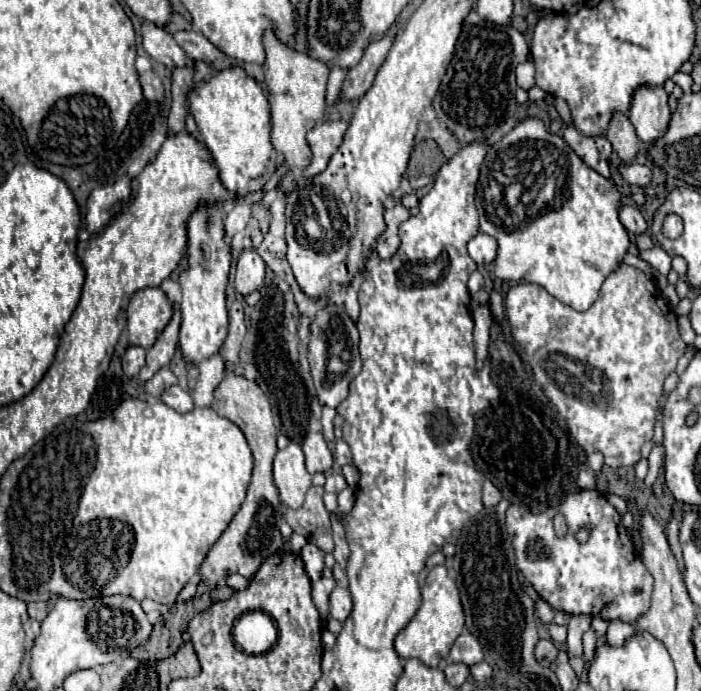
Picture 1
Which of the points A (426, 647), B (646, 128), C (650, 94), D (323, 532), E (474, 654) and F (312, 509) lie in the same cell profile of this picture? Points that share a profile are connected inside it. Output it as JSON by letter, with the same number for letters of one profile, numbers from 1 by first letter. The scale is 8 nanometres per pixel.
{"A":1,"B":2,"C":2,"D":3,"E":4,"F":3}

